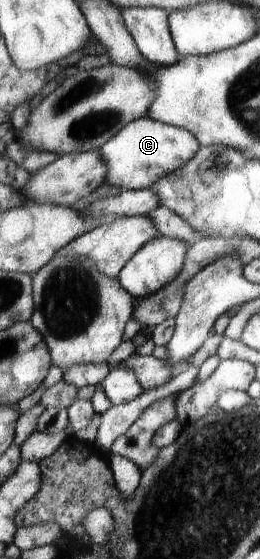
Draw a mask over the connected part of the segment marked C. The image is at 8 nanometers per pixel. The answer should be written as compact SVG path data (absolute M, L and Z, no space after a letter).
M149 117L132 121L101 149L110 163L107 182L123 190L152 188L163 176L181 169L201 148L198 138L189 130L163 124Z

